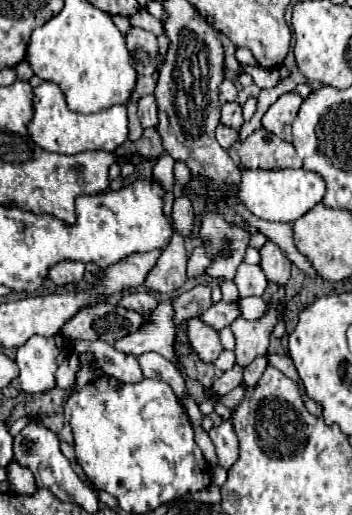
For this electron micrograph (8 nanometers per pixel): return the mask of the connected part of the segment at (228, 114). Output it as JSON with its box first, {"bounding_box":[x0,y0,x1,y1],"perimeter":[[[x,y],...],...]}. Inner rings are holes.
{"bounding_box":[220,102,242,130],"perimeter":[[[228,102],[228,104],[224,104],[222,106],[222,118],[220,118],[220,122],[224,124],[224,126],[230,126],[230,128],[234,128],[234,130],[238,130],[240,126],[242,126],[242,106],[240,104],[236,104],[236,102]]]}

